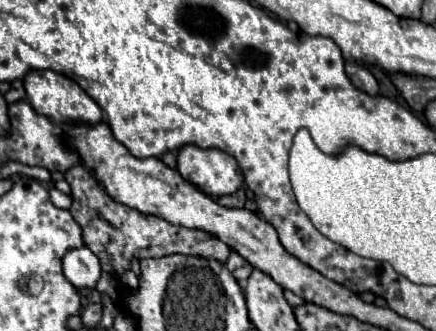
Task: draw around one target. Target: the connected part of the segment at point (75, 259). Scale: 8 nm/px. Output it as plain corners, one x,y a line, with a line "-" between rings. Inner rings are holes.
87,247
69,249
61,261
63,261
63,273
67,281
73,283
77,289
97,285
101,275
101,265
95,253
91,253
91,249

